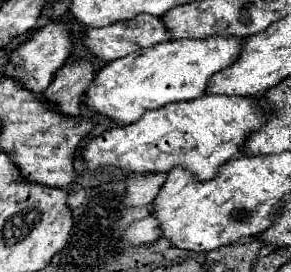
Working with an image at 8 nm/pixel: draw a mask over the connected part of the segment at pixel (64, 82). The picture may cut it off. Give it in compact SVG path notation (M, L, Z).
M75 60L63 66L51 86L43 92L51 104L67 116L79 116L79 106L85 102L87 88L95 80L95 66L87 60Z

